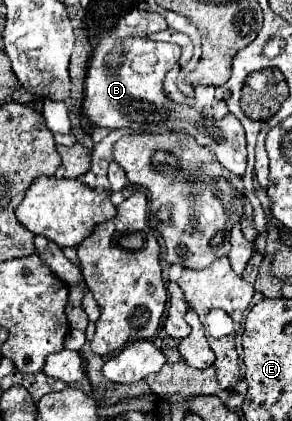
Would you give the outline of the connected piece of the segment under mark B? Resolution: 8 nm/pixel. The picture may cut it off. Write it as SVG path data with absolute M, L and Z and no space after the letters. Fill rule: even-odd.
M104 35L98 41L98 47L88 65L84 103L82 103L84 113L92 119L92 123L108 129L130 127L148 133L164 133L164 131L190 133L196 137L200 145L210 147L210 151L226 169L242 177L246 171L246 137L240 121L230 113L224 119L214 121L196 113L192 107L174 105L166 99L162 91L162 81L166 71L170 71L178 59L180 47L172 43L156 43L150 39L114 41L110 35ZM114 47L120 47L122 55L116 65L110 65L106 57L112 53Z

